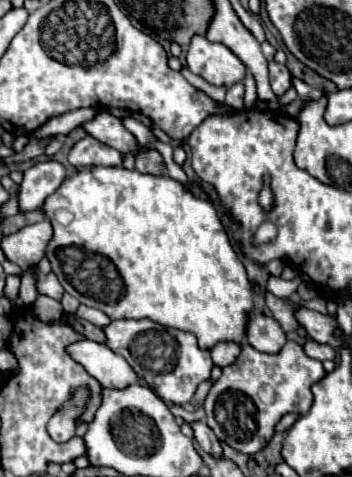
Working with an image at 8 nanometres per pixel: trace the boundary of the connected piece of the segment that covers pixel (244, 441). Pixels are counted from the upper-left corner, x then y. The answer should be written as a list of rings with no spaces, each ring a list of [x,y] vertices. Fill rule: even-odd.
[[[287,341],[277,355],[261,353],[249,343],[243,343],[237,361],[223,367],[219,381],[209,389],[203,405],[207,413],[207,425],[213,429],[219,441],[227,443],[235,451],[241,451],[243,455],[255,455],[275,435],[275,425],[283,415],[305,415],[309,411],[309,407],[313,405],[311,385],[321,381],[323,377],[325,369],[321,361],[307,357],[301,345],[295,341]],[[263,385],[271,385],[271,389],[275,391],[273,403],[263,403],[263,399],[259,397],[259,389]]]

